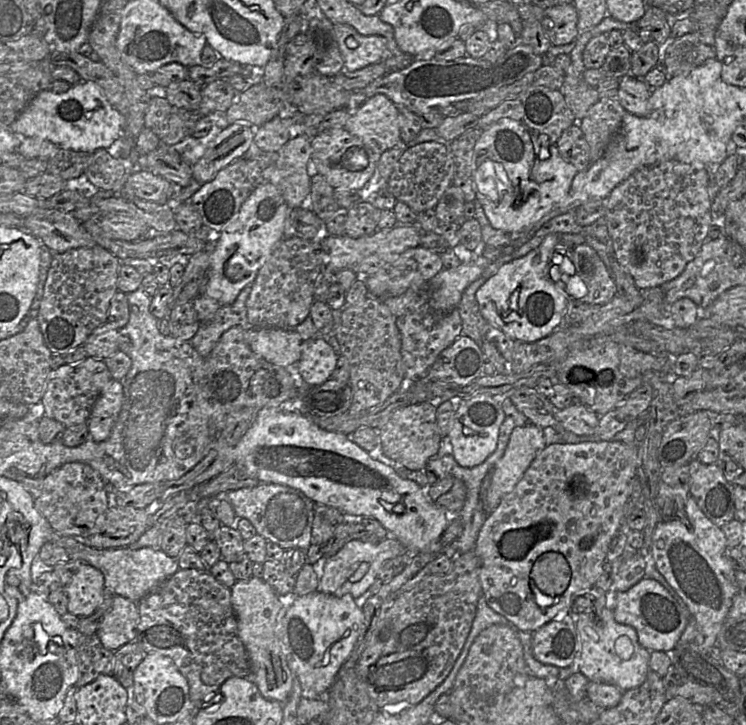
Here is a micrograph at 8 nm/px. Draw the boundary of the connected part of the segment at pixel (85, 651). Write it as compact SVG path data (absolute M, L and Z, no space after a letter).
M96 634L80 635L77 642L78 678L76 686L79 688L93 680L100 674L112 674L115 663L115 652L106 649Z

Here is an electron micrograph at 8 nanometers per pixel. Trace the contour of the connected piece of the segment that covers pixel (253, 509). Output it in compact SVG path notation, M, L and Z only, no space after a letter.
M259 483L253 487L231 490L225 497L236 516L248 519L257 534L266 541L273 542L284 550L300 548L306 551L311 545L315 502L302 491L282 484Z

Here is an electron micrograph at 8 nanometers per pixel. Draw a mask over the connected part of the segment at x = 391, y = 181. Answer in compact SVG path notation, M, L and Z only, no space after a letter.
M423 142L406 145L385 186L396 201L405 203L415 213L434 209L445 190L453 184L454 162L450 143Z

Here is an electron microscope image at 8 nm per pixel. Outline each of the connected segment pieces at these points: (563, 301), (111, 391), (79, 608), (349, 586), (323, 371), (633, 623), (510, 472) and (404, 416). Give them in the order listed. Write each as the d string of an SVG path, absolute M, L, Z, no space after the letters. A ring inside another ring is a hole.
M558 234L547 235L542 243L523 257L502 265L475 293L484 320L500 329L514 341L535 342L549 336L558 326L566 310L568 285L561 289L548 278L553 254L562 250Z
M112 379L95 402L87 422L93 441L102 442L109 438L123 401L122 381Z
M85 562L79 563L77 573L63 589L68 598L68 612L80 618L97 611L107 593L103 573Z
M388 536L386 539L383 539L378 543L363 542L357 539L349 540L335 555L325 558L320 566L318 566L318 590L338 597L345 594L351 594L354 599L357 599L365 593L377 579L379 569L385 561L391 560L406 551L407 549L393 536ZM363 562L369 564L368 571L359 581L352 583L349 580L350 576L353 575L359 565Z
M321 336L304 340L301 357L295 367L295 375L310 386L321 385L331 378L338 356Z
M643 577L627 591L616 592L612 599L615 621L634 628L640 645L649 651L673 650L691 617L689 610L676 594L670 593L650 577Z
M527 423L515 427L503 456L496 463L485 494L485 512L492 513L501 500L510 493L523 474L546 446L543 429Z
M422 402L399 408L379 429L383 453L409 470L426 469L427 462L439 452L442 436L436 422L436 402Z

